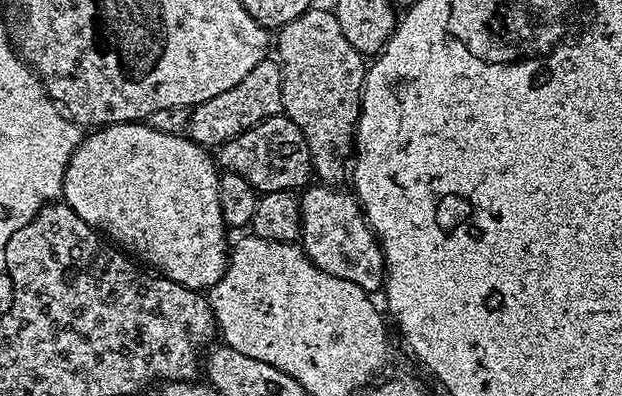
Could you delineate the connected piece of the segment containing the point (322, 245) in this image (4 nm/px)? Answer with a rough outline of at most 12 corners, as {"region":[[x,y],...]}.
{"region":[[299,192],[300,238],[318,269],[384,286],[380,240],[355,194]]}

